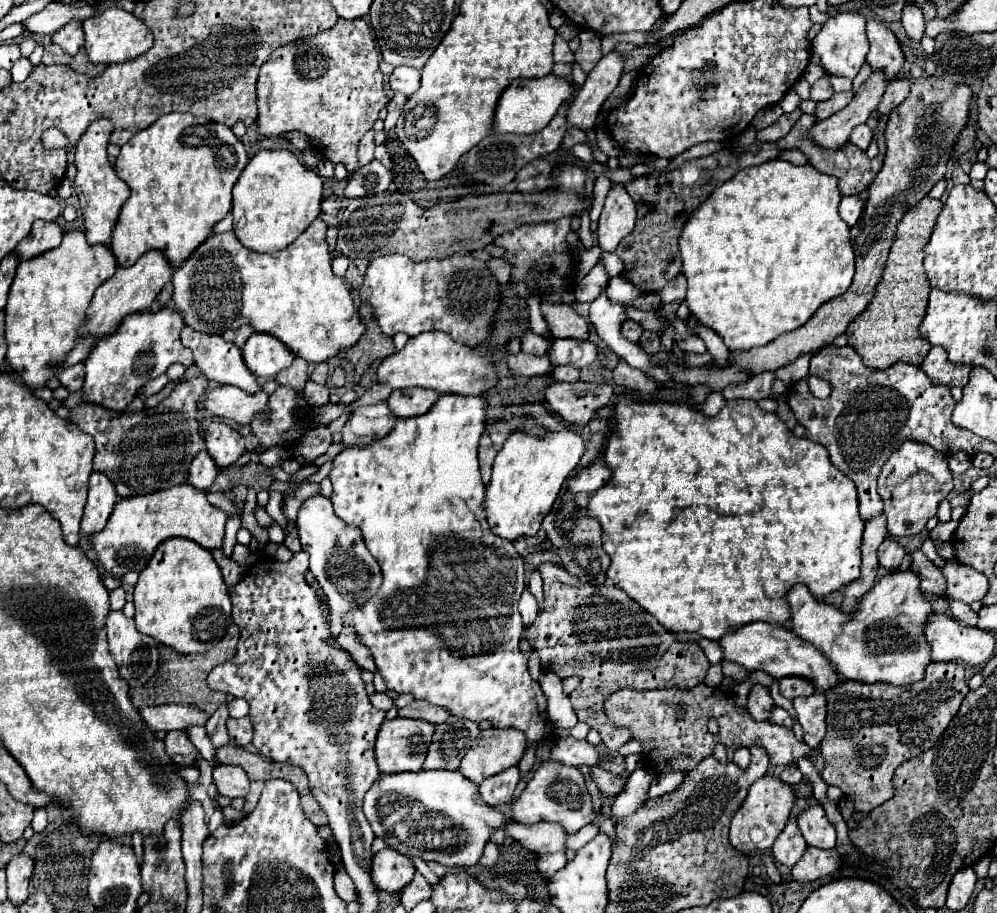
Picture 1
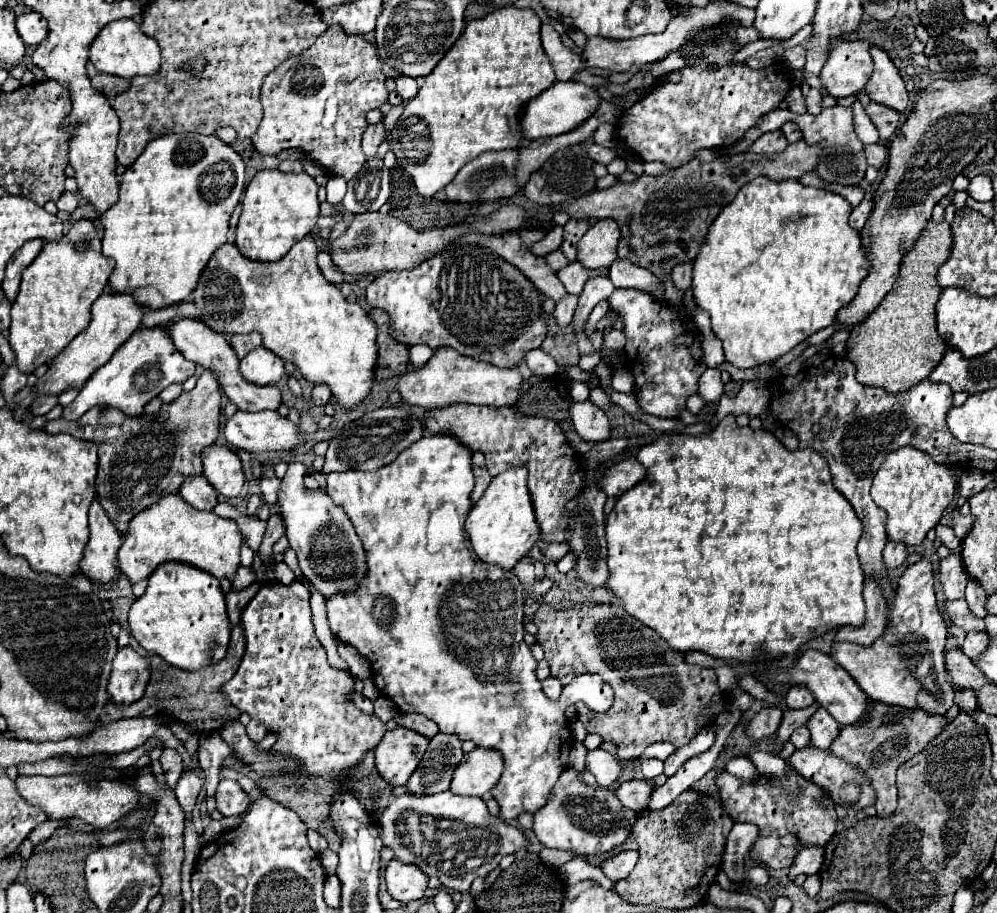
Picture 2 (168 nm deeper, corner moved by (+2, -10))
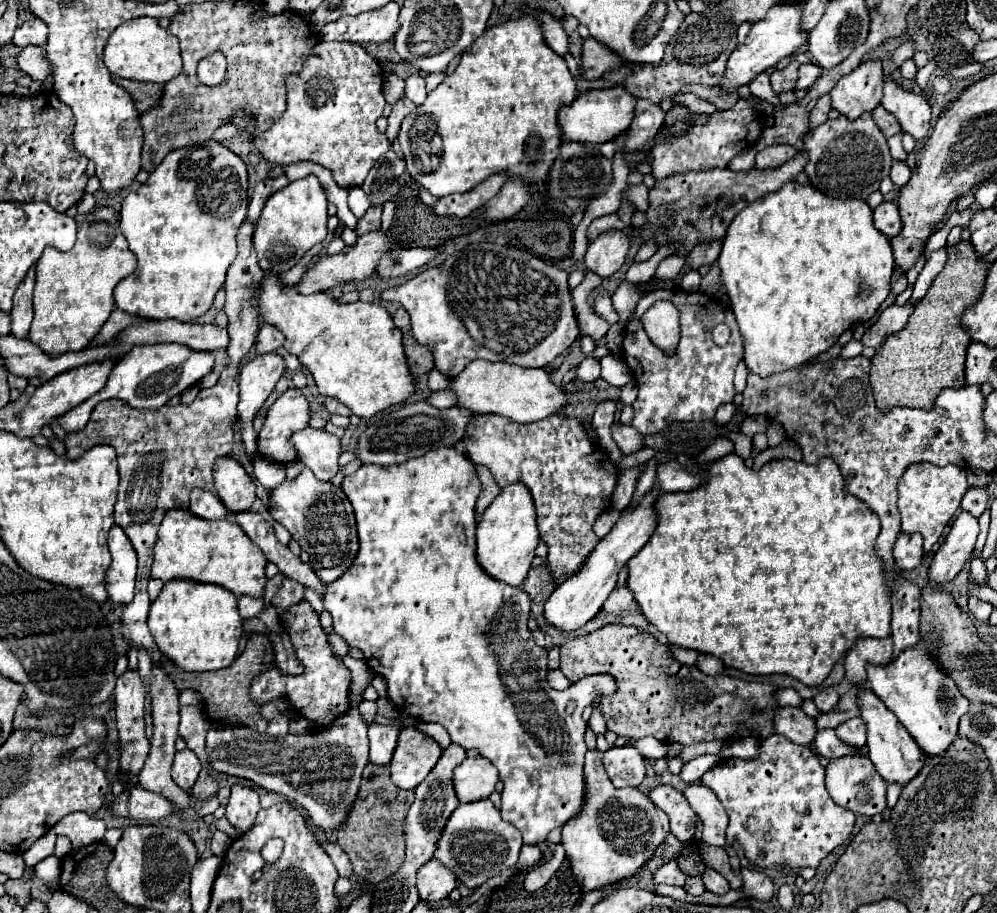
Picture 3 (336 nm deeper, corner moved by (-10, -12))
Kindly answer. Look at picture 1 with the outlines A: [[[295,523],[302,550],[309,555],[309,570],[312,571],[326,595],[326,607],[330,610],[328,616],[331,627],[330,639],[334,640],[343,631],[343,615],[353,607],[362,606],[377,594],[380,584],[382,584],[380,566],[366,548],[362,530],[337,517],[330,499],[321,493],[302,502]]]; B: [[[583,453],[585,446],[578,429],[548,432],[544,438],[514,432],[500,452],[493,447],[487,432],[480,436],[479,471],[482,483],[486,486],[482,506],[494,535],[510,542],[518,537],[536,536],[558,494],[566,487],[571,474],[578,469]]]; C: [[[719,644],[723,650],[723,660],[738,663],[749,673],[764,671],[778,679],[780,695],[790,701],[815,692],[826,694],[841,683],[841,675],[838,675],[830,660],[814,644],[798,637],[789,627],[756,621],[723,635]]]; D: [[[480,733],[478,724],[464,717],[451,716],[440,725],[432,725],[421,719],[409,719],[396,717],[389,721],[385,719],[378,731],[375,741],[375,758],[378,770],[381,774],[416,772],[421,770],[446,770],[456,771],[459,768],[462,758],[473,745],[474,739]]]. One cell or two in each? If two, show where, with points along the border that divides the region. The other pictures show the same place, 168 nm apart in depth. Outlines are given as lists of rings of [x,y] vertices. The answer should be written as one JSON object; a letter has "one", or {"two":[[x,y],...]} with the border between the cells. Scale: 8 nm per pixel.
{"A":"one","B":{"two":[[497,452],[492,463],[487,486]]},"C":{"two":[[778,679],[783,676],[797,675],[808,679],[813,684],[815,691]]},"D":{"two":[[435,725],[427,753],[420,767],[421,769]]}}

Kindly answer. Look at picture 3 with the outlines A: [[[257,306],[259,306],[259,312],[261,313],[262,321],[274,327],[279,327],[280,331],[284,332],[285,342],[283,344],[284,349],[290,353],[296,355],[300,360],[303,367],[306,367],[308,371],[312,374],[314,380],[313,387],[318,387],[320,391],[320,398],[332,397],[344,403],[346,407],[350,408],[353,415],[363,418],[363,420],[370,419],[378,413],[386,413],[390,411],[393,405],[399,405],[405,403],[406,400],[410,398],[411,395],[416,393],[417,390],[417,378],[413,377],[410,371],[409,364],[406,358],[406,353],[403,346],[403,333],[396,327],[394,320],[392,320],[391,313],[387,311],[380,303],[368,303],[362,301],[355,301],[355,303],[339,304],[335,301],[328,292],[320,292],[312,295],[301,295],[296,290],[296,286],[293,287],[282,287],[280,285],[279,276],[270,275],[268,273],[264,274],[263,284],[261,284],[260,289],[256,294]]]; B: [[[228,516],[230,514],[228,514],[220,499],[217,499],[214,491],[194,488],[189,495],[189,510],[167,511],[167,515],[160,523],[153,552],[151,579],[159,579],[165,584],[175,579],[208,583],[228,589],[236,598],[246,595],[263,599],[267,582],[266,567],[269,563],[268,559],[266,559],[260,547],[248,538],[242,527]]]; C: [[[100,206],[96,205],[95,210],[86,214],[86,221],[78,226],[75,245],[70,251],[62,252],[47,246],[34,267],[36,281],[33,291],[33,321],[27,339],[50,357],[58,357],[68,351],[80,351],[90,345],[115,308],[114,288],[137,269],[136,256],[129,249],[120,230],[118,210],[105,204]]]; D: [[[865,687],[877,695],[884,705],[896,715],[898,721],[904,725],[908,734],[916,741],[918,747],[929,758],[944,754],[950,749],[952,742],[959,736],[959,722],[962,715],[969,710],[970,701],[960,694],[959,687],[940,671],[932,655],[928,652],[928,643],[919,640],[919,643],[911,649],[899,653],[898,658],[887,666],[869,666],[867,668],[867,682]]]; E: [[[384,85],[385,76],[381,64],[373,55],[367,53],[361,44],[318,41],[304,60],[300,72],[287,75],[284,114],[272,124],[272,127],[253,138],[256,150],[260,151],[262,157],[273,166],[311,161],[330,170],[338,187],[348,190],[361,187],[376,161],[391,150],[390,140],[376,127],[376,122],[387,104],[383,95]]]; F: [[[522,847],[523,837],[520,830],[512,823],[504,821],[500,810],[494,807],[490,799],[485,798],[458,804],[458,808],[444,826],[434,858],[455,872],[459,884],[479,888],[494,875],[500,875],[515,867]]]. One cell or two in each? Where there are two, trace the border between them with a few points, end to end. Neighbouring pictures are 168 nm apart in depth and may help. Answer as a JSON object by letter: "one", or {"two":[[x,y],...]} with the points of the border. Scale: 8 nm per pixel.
{"A":"one","B":{"two":[[189,509],[193,514],[205,519],[227,518]]},"C":"one","D":"one","E":"one","F":"one"}

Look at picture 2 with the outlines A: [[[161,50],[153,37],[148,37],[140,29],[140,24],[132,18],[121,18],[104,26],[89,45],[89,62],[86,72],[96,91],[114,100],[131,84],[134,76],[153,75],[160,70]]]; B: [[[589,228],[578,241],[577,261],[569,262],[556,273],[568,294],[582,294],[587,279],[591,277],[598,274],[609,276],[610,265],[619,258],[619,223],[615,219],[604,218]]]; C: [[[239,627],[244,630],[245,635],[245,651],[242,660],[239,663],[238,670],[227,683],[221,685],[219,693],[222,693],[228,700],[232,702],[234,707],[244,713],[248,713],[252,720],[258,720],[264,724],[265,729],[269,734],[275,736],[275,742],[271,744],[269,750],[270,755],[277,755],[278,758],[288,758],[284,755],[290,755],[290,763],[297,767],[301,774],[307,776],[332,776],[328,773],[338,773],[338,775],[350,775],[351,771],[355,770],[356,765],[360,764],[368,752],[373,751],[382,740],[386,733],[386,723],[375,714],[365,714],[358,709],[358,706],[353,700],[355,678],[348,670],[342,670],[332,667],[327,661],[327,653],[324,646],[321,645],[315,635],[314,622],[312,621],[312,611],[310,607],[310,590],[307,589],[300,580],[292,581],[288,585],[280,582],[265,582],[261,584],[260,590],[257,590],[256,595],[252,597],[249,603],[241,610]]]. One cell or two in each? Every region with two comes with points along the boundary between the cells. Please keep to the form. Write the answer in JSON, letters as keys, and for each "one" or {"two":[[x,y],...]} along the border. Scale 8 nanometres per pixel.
{"A":{"two":[[88,62],[104,73],[130,79]]},"B":{"two":[[577,261],[588,269],[608,268]]},"C":"one"}

